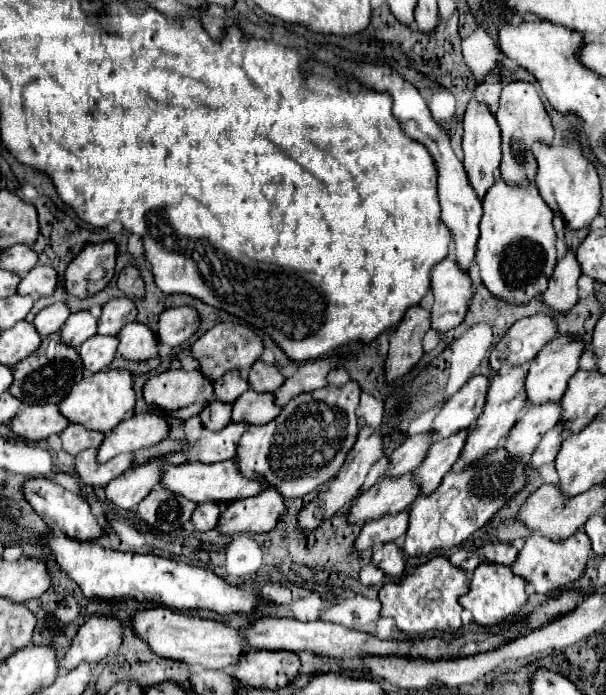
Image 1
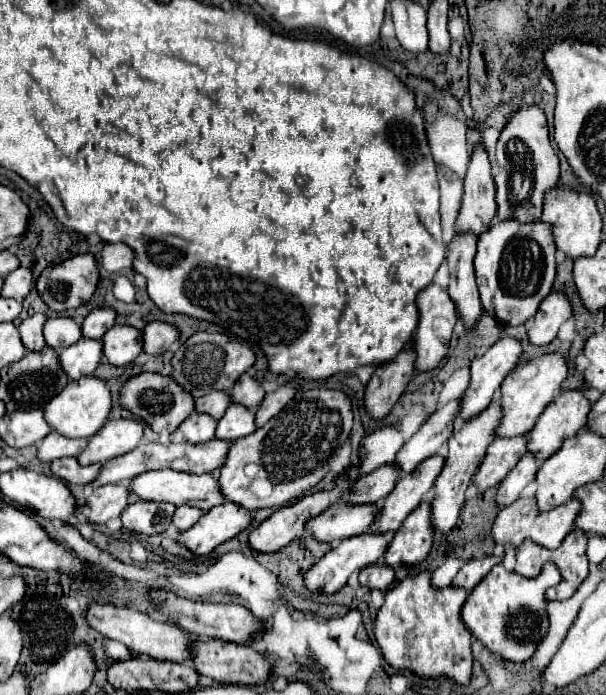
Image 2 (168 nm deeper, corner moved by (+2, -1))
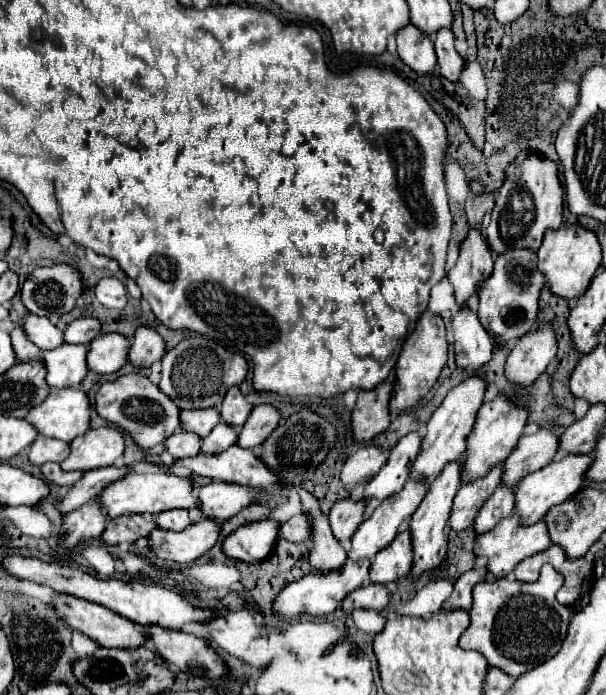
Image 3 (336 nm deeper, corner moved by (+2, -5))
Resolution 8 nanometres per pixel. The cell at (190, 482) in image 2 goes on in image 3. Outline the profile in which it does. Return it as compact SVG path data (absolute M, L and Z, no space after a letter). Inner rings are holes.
M128 472L126 476L122 476L120 480L112 482L112 486L106 486L102 490L102 494L98 496L102 508L106 510L108 518L118 518L122 514L158 514L162 510L172 510L172 508L186 508L186 510L194 510L198 508L198 498L196 498L196 490L190 484L190 480L180 478L172 472L148 472L148 474L136 474L136 472Z

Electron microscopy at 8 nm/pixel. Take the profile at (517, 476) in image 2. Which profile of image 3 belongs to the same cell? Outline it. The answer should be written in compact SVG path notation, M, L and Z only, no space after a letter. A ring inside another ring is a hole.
M498 486L494 490L494 494L484 502L482 510L478 512L472 528L476 534L484 534L488 530L492 530L502 518L510 516L514 510L514 492L516 488L508 488L508 486Z

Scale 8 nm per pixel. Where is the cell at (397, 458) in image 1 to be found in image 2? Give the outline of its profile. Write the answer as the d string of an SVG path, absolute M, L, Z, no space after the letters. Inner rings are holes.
M394 462L382 464L380 468L362 476L354 484L354 490L350 492L348 500L350 502L366 502L366 504L368 502L370 504L382 504L384 498L394 490L400 472L402 470L398 470L398 466L394 466Z

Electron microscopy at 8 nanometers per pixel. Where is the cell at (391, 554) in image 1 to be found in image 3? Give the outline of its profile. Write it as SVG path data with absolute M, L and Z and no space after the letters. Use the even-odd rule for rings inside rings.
M370 584L366 588L358 588L354 592L350 592L344 600L342 600L342 612L344 614L352 614L354 610L376 610L382 612L388 606L388 590L386 586L378 586L378 584Z

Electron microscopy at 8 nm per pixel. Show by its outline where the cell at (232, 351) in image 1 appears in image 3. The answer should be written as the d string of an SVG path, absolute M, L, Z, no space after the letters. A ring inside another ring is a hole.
M194 336L182 340L176 348L164 354L162 358L162 380L158 388L170 396L170 400L180 410L204 410L204 408L218 408L222 398L226 396L230 386L240 386L246 378L248 364L242 354L228 352L218 342Z

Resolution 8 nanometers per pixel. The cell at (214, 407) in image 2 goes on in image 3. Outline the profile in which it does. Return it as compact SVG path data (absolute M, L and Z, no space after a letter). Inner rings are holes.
M216 408L206 410L182 410L180 412L180 426L186 432L194 432L200 438L206 438L210 430L220 422Z

